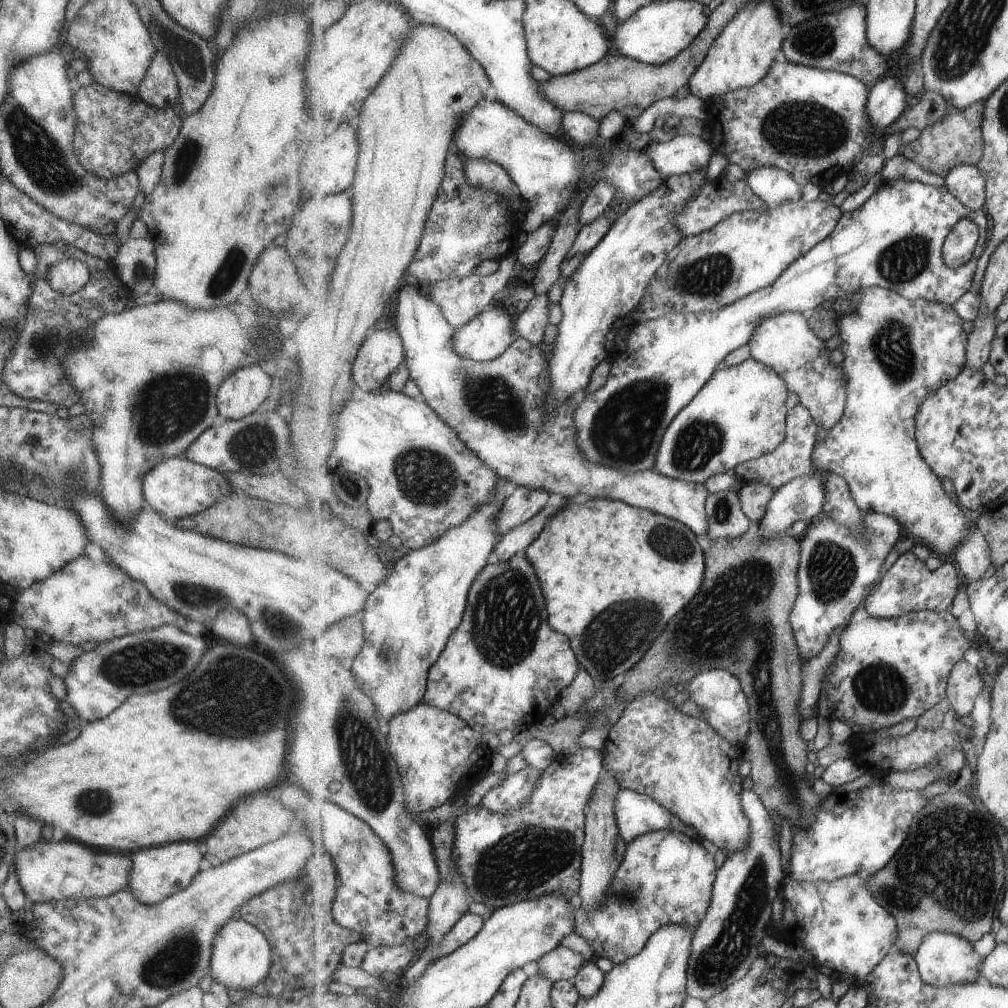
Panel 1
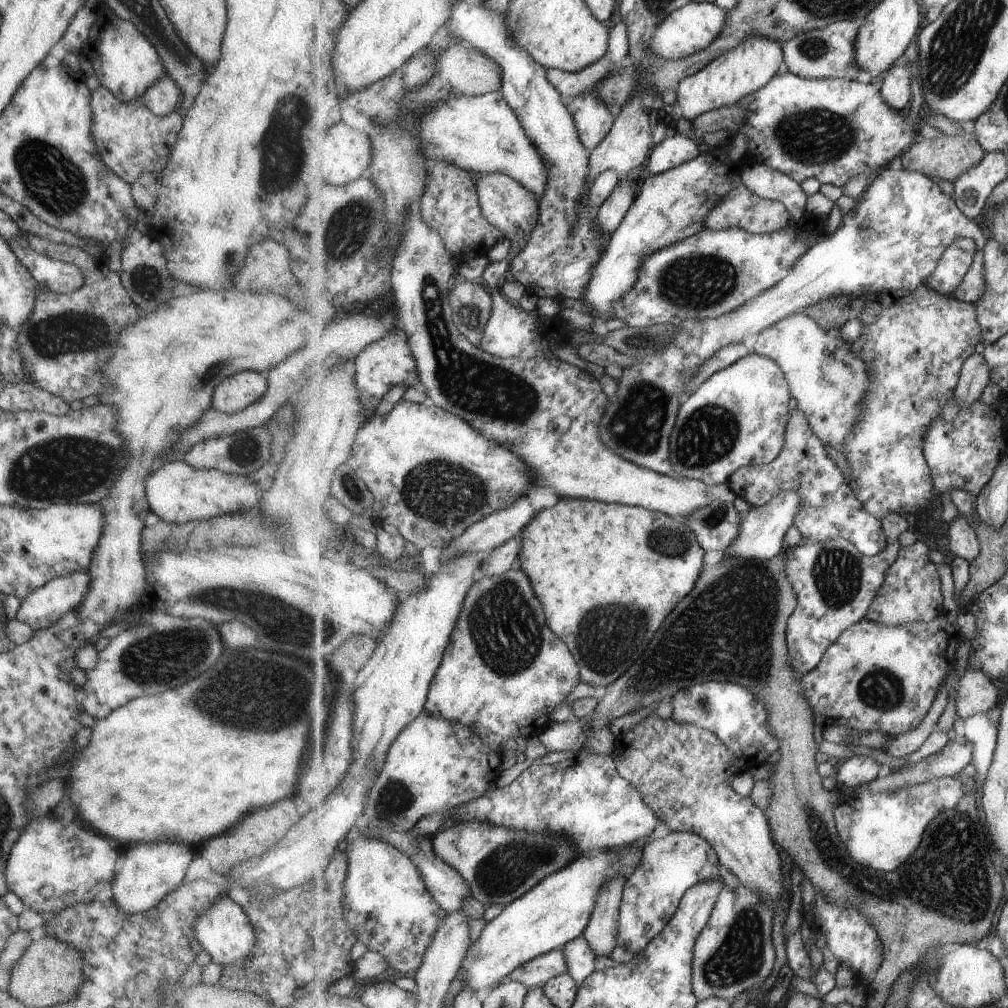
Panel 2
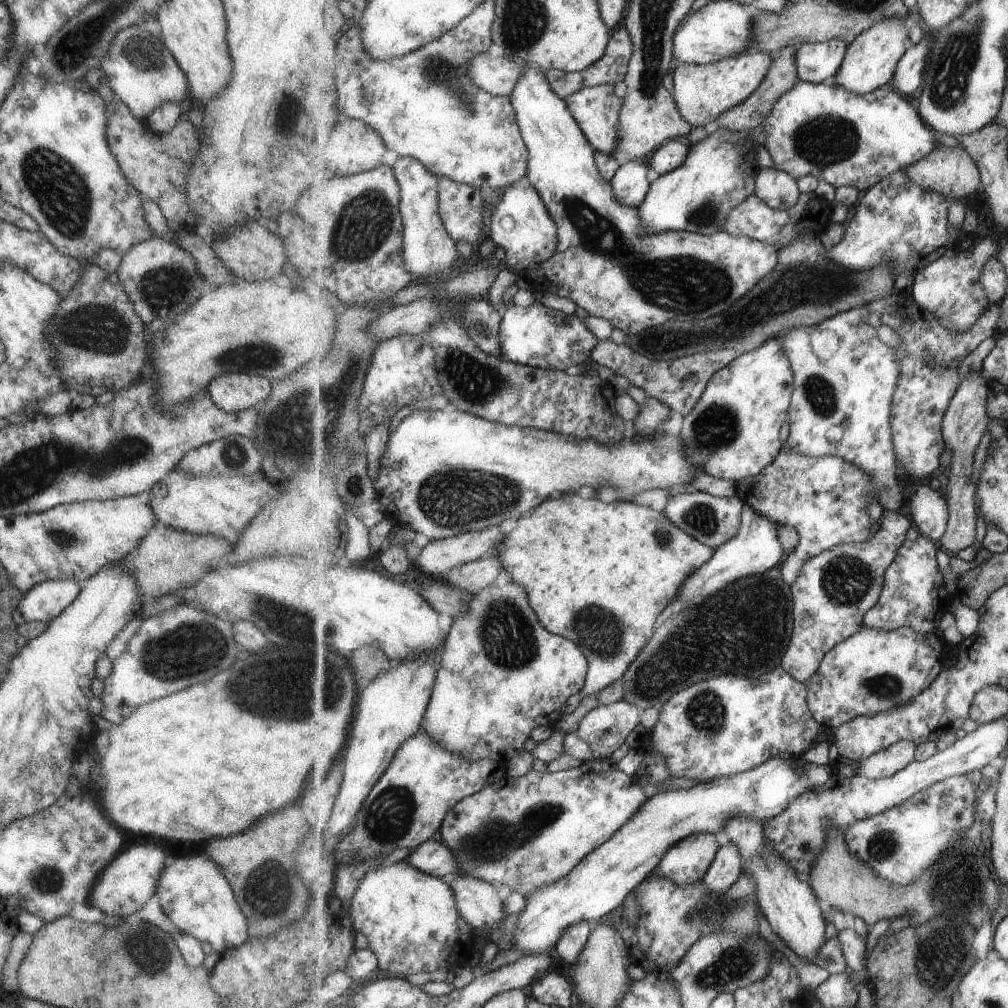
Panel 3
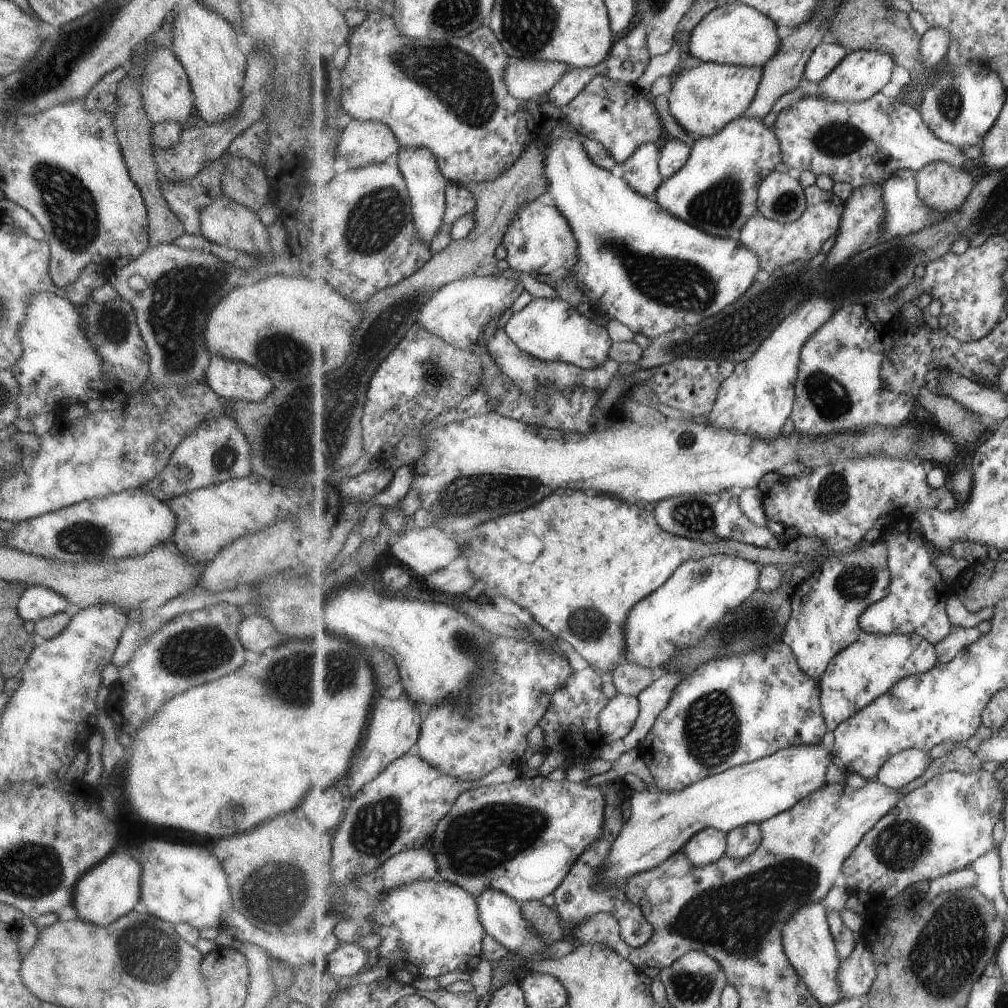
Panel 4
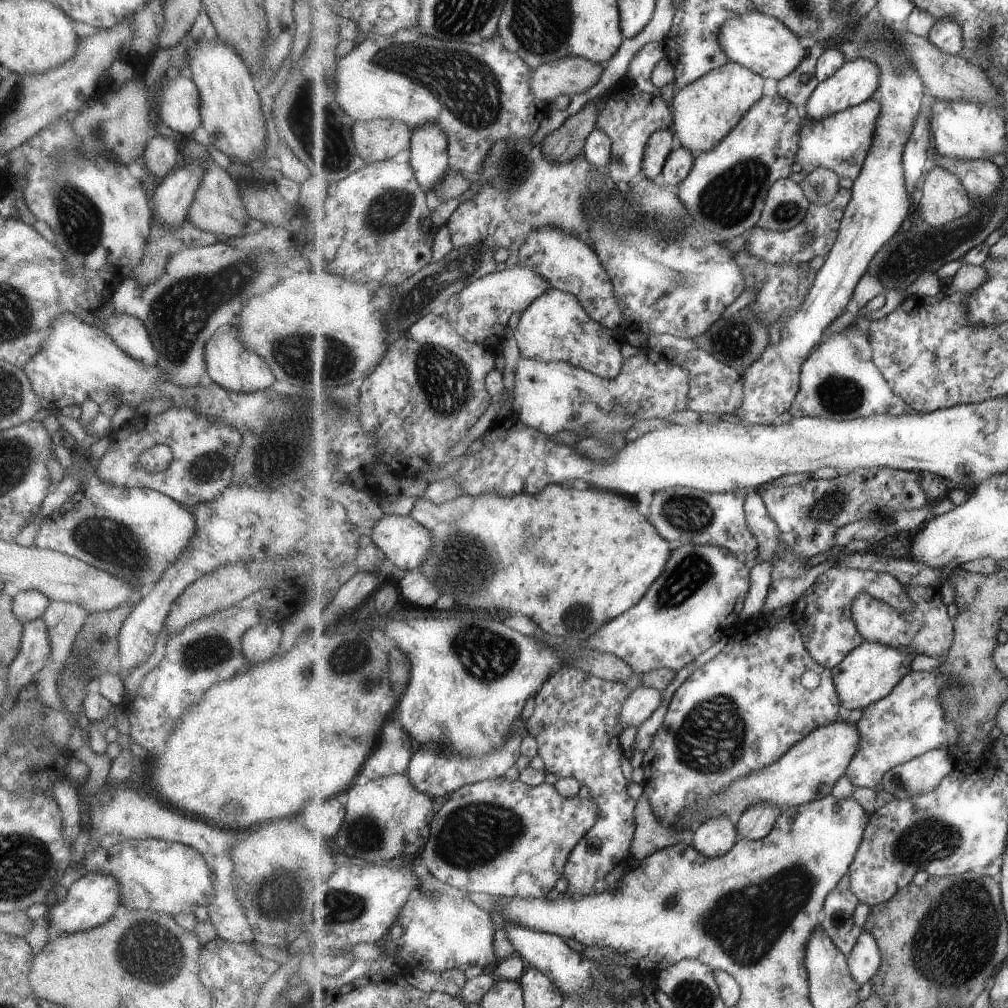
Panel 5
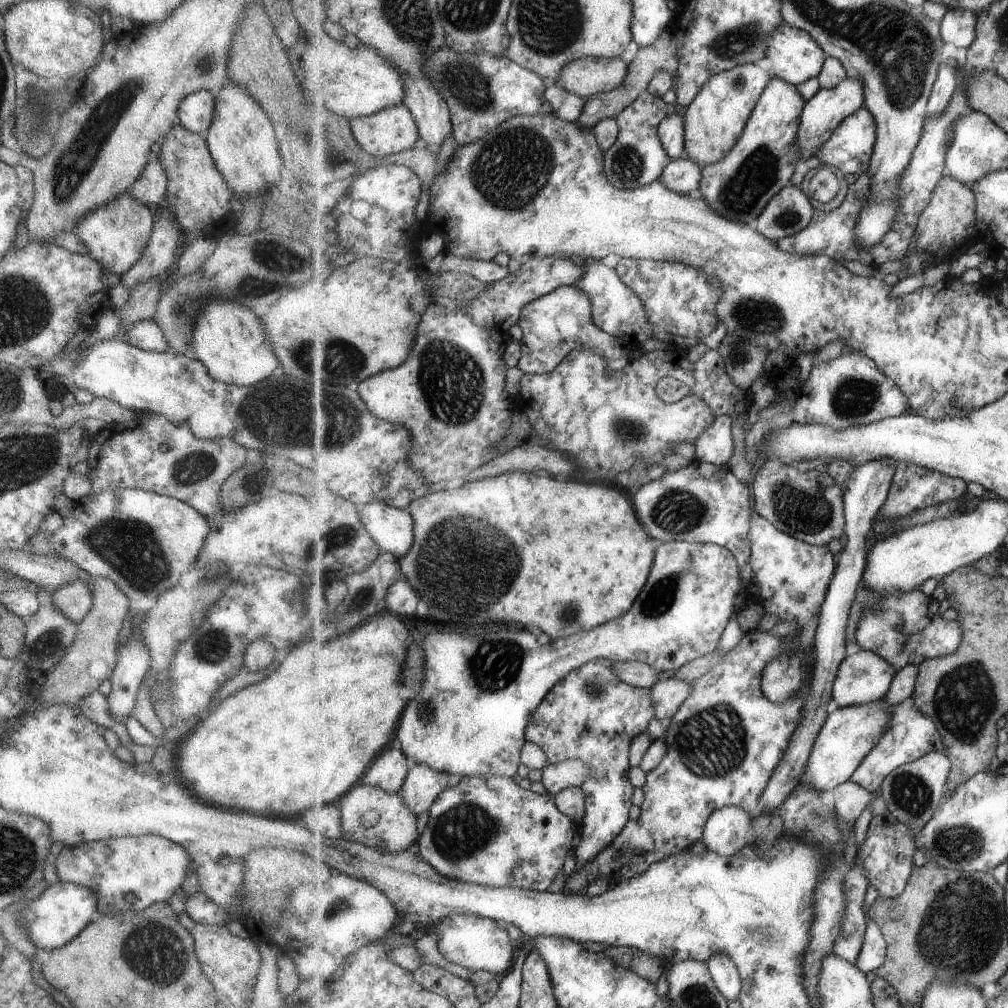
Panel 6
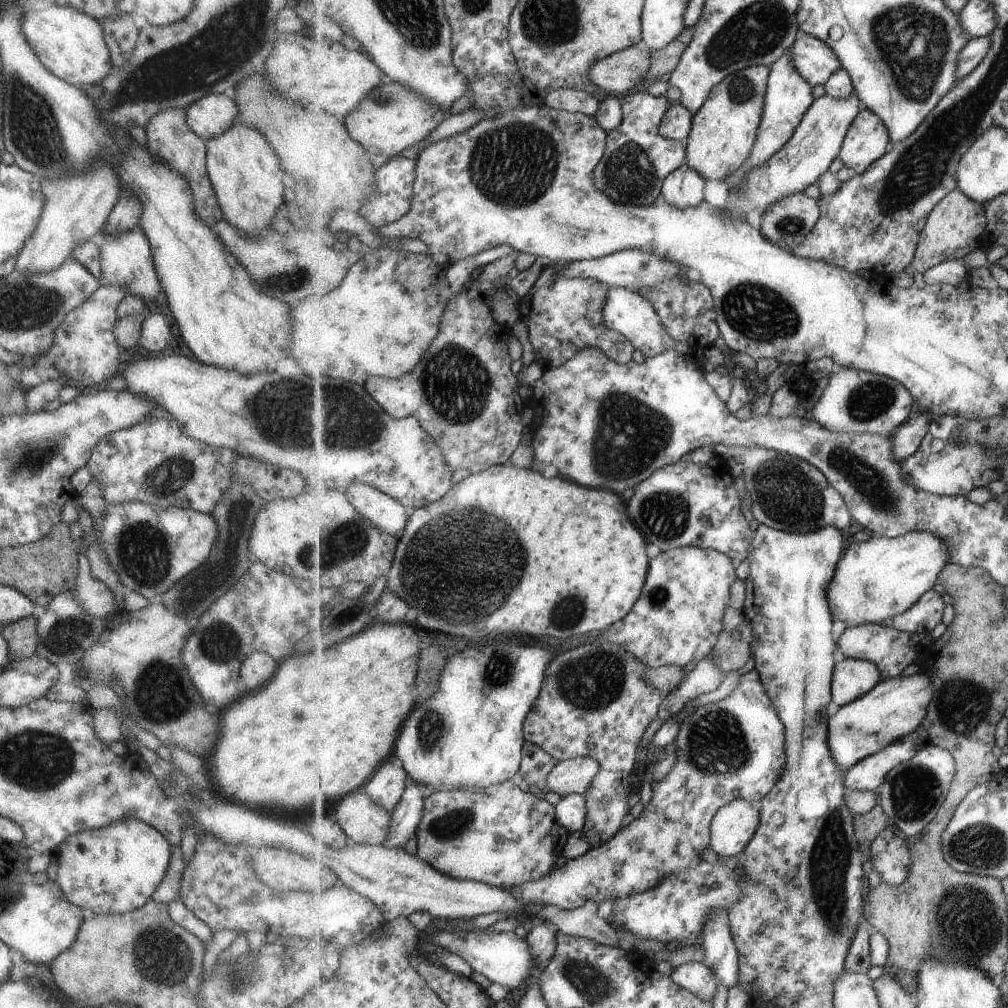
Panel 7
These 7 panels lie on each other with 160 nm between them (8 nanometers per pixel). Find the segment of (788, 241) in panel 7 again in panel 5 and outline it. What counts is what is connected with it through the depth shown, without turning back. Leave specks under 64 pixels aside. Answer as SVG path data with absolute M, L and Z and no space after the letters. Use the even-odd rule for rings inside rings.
M779 179L771 187L766 208L757 226L770 231L791 230L803 222L811 205L799 183Z

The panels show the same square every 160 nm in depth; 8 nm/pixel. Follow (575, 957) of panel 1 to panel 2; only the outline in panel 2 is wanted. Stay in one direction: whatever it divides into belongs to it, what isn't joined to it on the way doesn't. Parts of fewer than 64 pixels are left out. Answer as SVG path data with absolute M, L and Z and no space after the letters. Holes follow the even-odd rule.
M555 949L549 954L534 958L526 965L520 966L510 972L505 981L519 981L521 984L532 989L543 987L549 980L567 972L566 956L562 949Z

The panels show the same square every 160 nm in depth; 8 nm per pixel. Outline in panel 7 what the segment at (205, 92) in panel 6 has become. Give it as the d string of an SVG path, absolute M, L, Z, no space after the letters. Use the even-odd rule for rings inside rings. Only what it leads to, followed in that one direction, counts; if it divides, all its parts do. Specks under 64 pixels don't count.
M209 93L185 108L186 123L191 132L204 141L218 137L230 128L238 110L227 93Z

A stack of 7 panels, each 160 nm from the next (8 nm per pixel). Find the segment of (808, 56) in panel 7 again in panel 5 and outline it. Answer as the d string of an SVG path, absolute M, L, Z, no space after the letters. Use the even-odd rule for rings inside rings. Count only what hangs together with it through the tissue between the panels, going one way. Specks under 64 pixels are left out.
M761 12L731 17L722 26L720 43L730 56L731 62L741 63L763 75L763 78L774 78L777 81L795 72L809 54L809 48L794 30L785 26L778 18Z

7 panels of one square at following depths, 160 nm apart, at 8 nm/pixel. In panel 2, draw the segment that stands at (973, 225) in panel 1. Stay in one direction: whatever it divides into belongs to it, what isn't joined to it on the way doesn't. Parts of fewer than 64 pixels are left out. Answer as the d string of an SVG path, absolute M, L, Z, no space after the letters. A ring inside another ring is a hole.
M961 237L942 254L938 267L927 284L933 287L937 294L946 299L954 298L965 275L969 272L975 256L975 242L973 239Z

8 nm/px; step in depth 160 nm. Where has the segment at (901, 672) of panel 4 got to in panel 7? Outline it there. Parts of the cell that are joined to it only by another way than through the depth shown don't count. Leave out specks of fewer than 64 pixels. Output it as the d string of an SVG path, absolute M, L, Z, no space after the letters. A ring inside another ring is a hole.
M841 658L832 677L832 700L845 706L873 690L882 681L882 674L874 662Z

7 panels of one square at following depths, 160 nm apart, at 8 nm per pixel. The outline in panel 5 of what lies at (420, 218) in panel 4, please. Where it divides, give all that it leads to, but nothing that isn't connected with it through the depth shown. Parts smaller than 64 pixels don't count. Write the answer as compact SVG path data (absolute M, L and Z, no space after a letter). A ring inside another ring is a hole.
M425 123L418 126L412 133L412 148L409 164L415 169L418 181L423 185L426 194L430 195L430 188L437 186L445 176L450 167L450 142L448 134L440 129L437 123Z

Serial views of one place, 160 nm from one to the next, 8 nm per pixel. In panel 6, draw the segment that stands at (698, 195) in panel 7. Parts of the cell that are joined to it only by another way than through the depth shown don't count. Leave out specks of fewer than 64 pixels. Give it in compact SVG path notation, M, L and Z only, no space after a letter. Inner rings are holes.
M681 157L671 161L662 172L660 181L680 195L691 194L702 186L702 167L694 160Z

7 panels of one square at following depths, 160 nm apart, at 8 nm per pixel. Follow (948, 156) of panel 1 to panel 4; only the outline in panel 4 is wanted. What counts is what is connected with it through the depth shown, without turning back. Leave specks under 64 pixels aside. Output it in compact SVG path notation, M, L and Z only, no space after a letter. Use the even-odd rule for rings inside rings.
M934 162L918 170L918 193L938 215L963 206L976 181L968 171L944 162Z

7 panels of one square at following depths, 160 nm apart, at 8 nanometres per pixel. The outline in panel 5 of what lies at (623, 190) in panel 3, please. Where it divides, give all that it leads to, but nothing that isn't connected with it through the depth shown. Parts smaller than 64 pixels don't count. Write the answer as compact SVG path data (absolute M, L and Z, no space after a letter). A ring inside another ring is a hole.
M672 129L654 132L646 146L646 160L642 170L644 176L660 180L666 160L677 145L677 138Z

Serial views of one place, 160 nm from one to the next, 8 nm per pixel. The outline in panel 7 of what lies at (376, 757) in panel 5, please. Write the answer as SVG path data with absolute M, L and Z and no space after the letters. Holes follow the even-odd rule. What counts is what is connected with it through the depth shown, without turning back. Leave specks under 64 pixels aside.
M391 758L376 770L374 777L362 791L369 795L373 802L392 813L402 801L409 781L405 767L396 758Z

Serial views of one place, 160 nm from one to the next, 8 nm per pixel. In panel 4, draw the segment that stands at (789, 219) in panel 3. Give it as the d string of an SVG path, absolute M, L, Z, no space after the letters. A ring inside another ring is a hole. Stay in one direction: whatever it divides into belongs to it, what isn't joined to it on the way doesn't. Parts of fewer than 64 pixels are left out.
M816 184L805 189L808 207L806 213L799 220L792 223L780 223L757 214L751 217L742 228L740 241L747 248L755 251L755 254L758 254L761 259L761 268L766 272L775 272L787 264L797 262L797 260L815 258L817 254L820 254L823 244L839 232L845 201L839 199L832 191L821 190Z

